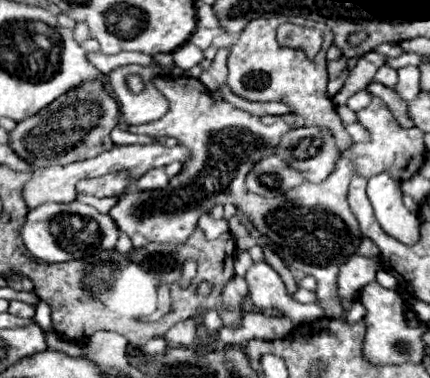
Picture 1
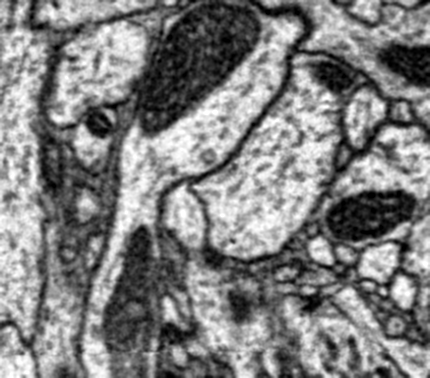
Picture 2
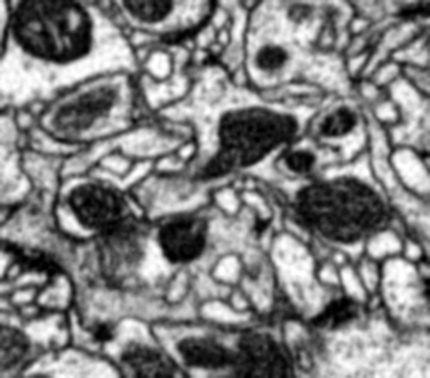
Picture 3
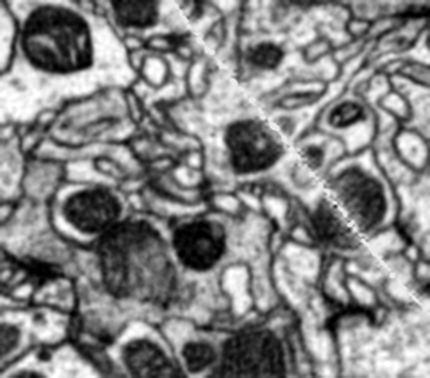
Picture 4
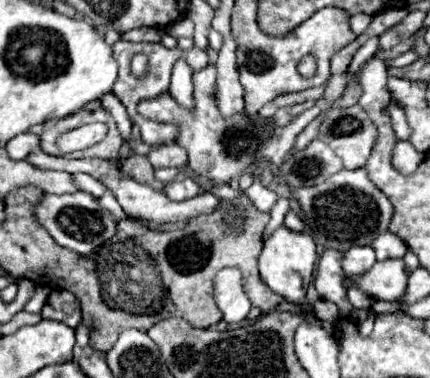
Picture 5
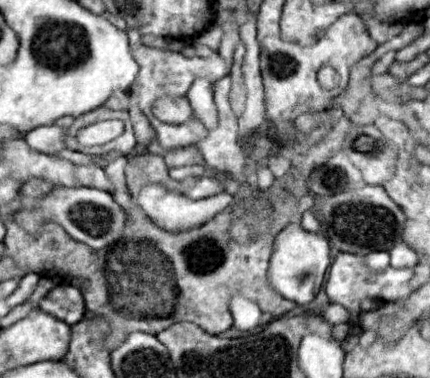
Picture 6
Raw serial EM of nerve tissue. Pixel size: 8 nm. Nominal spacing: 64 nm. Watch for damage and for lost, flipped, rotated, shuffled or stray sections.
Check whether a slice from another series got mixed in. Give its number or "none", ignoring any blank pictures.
2

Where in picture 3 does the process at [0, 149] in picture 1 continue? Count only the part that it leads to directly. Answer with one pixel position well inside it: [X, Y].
[38, 140]

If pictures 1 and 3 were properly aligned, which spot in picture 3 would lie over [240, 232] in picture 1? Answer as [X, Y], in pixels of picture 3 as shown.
[263, 210]

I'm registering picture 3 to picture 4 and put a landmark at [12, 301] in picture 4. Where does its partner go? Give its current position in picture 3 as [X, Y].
[15, 301]

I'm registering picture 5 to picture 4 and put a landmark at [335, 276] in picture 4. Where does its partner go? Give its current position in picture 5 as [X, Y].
[327, 271]

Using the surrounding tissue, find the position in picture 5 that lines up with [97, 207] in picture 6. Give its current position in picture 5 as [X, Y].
[82, 211]

